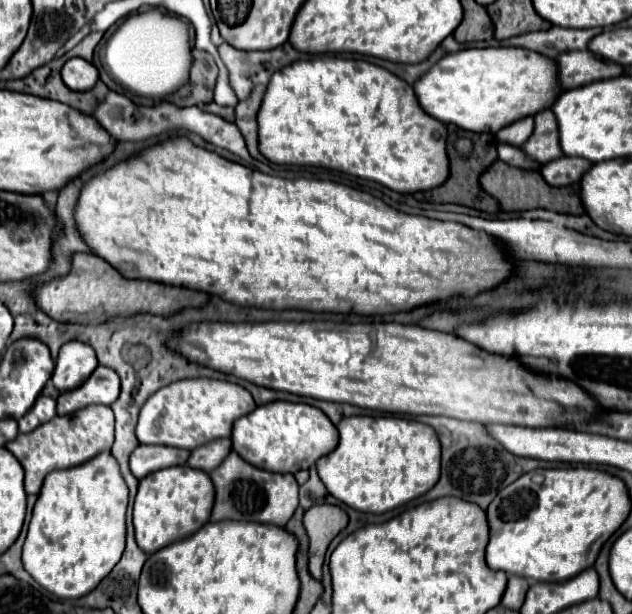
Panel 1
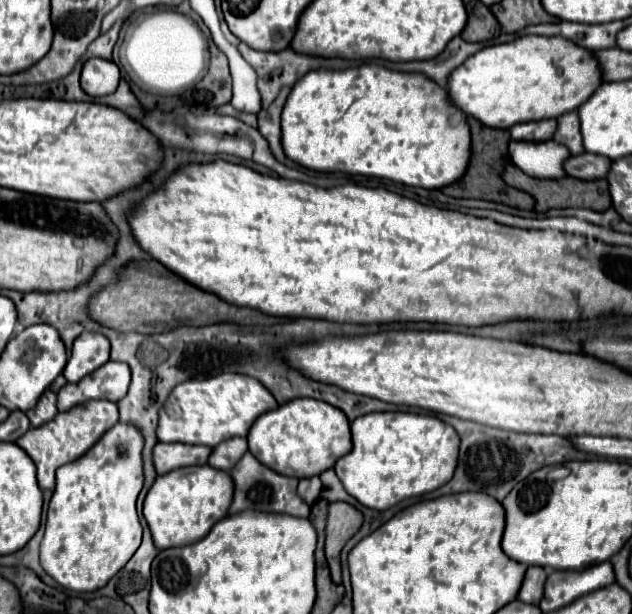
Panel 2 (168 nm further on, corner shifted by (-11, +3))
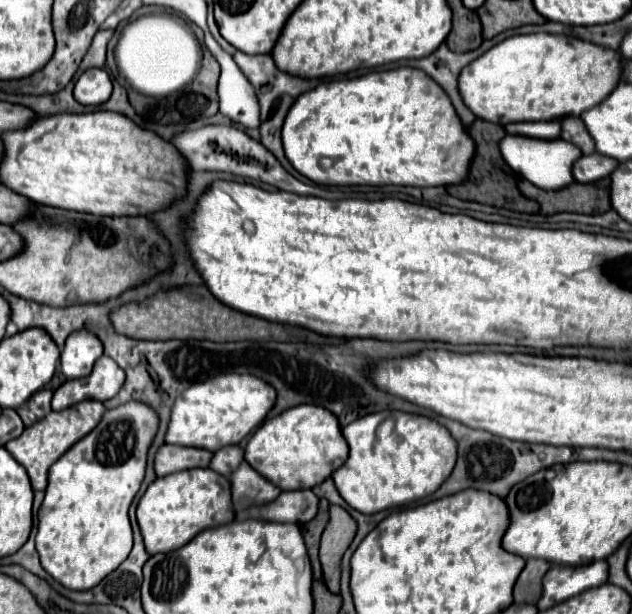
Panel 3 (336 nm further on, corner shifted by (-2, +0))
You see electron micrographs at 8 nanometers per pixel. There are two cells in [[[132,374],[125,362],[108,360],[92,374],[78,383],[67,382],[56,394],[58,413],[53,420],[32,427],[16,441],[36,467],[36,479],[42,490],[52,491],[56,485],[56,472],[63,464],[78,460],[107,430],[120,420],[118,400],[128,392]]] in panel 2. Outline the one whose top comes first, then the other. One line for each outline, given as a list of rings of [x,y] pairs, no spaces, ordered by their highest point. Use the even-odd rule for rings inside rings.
[[[108,360],[78,383],[67,382],[56,394],[58,411],[66,412],[88,400],[118,402],[128,392],[132,374],[125,362]]]
[[[88,400],[66,412],[58,411],[53,420],[38,427],[32,427],[16,441],[17,446],[23,449],[31,458],[36,467],[36,479],[42,490],[52,491],[56,485],[56,472],[63,464],[78,460],[87,452],[107,430],[115,427],[120,420],[116,402],[110,400]]]

